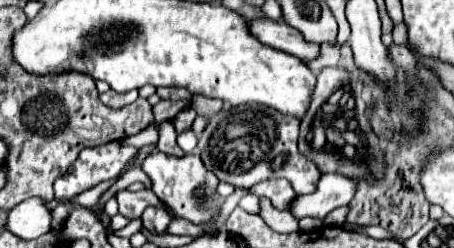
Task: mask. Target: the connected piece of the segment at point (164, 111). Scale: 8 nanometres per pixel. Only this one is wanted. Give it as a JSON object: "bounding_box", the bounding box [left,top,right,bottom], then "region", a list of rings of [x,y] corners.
{"bounding_box":[152,100,190,124],"region":[[[160,100],[152,110],[154,110],[154,120],[156,124],[160,122],[166,122],[166,120],[174,120],[174,116],[186,108],[190,102],[166,102],[166,100]]]}

